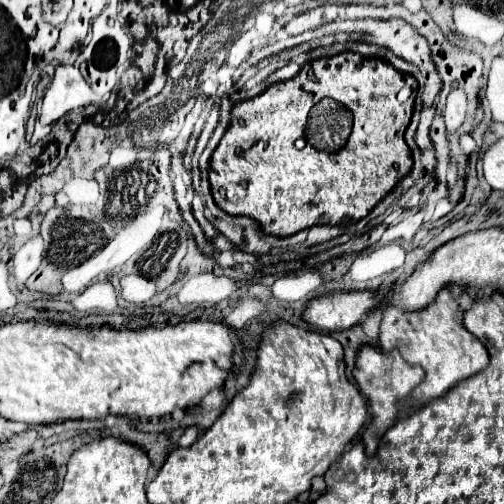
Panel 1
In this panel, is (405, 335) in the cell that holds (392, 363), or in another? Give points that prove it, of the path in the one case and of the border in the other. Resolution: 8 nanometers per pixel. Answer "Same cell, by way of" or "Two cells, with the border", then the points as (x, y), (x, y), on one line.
Two cells, with the border (376, 345), (380, 347), (380, 349), (384, 353), (389, 353), (394, 350), (399, 351), (400, 355), (403, 356), (403, 358), (410, 365), (422, 366)

